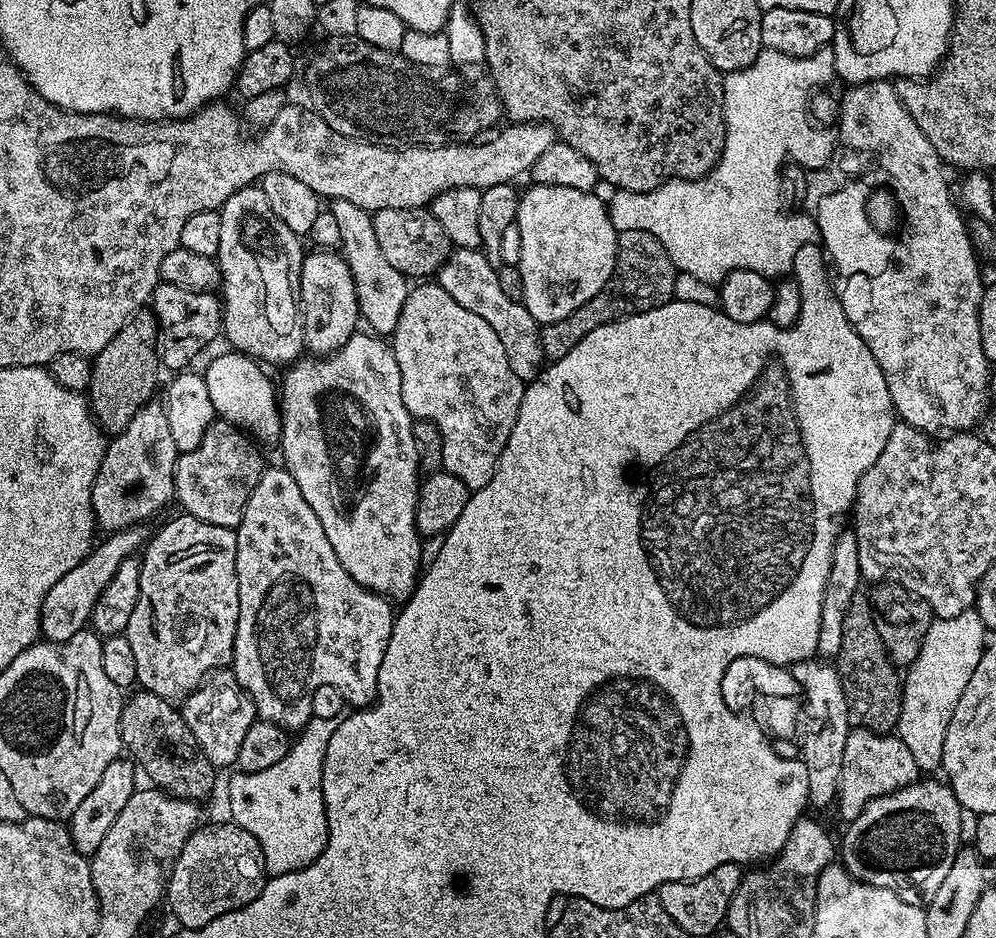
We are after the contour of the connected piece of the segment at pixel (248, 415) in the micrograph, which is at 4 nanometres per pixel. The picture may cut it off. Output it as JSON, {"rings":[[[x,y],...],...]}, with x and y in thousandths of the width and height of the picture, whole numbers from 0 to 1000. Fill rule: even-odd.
{"rings":[[[236,373],[228,374],[222,380],[215,381],[210,386],[209,393],[204,393],[203,397],[207,416],[211,416],[211,429],[215,429],[218,445],[248,461],[262,474],[280,474],[283,450],[278,410],[275,412],[269,406],[268,399],[264,397],[266,393],[252,380]]]}

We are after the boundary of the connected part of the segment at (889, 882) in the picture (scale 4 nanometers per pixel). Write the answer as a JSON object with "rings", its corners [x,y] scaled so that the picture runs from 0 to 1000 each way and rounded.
{"rings":[[[924,829],[920,835],[912,836],[890,846],[882,849],[867,860],[865,868],[857,872],[850,880],[847,887],[847,901],[842,901],[841,908],[845,914],[847,926],[858,938],[866,942],[882,945],[902,953],[906,962],[930,966],[934,957],[938,957],[942,945],[946,945],[954,923],[958,923],[958,915],[966,903],[964,897],[964,870],[966,862],[961,855],[959,846],[951,835],[944,836],[940,829]]]}

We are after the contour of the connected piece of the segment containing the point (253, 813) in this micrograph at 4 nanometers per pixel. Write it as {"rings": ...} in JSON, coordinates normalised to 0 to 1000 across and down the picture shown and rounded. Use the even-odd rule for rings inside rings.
{"rings":[[[314,763],[298,784],[302,785],[298,789],[296,786],[295,792],[285,808],[265,821],[259,821],[258,824],[234,822],[234,827],[229,832],[229,861],[233,865],[232,877],[239,880],[243,885],[251,885],[251,889],[255,889],[255,893],[261,900],[266,931],[282,934],[288,930],[311,923],[311,919],[315,919],[315,915],[319,915],[319,910],[323,910],[327,902],[329,873],[327,872],[327,858],[323,851],[323,821],[325,820],[327,791],[331,791],[334,783],[333,765]]]}

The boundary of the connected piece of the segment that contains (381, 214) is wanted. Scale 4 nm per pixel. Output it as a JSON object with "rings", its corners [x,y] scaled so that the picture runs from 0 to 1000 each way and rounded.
{"rings":[[[385,222],[376,227],[376,249],[380,249],[380,262],[392,278],[392,284],[411,296],[434,296],[450,278],[456,268],[453,254],[438,236],[433,225],[416,222]]]}

